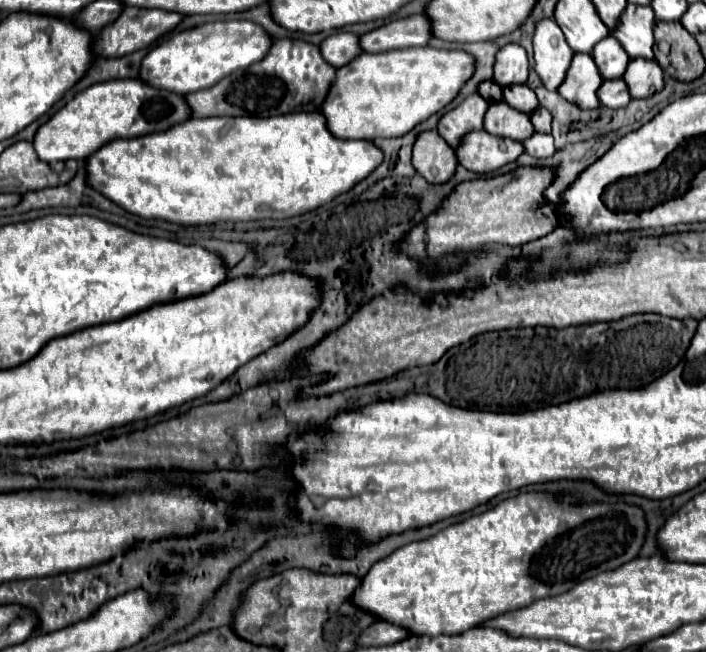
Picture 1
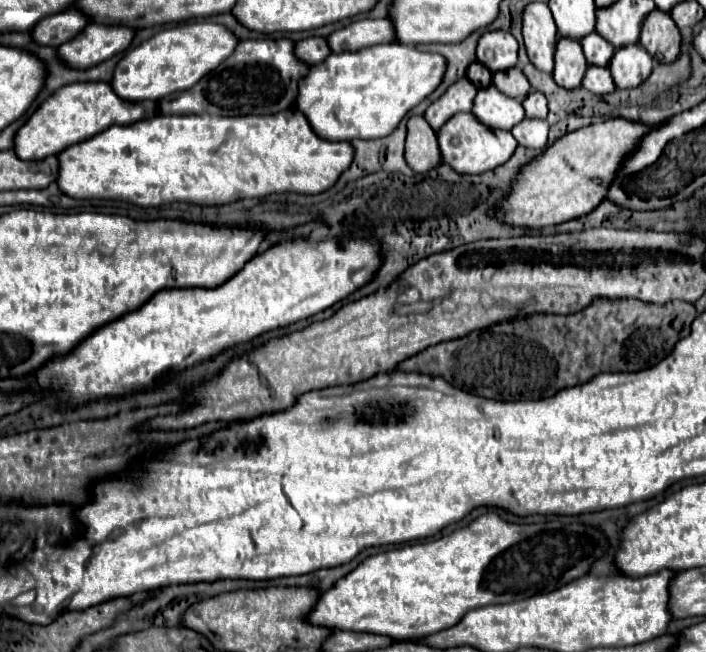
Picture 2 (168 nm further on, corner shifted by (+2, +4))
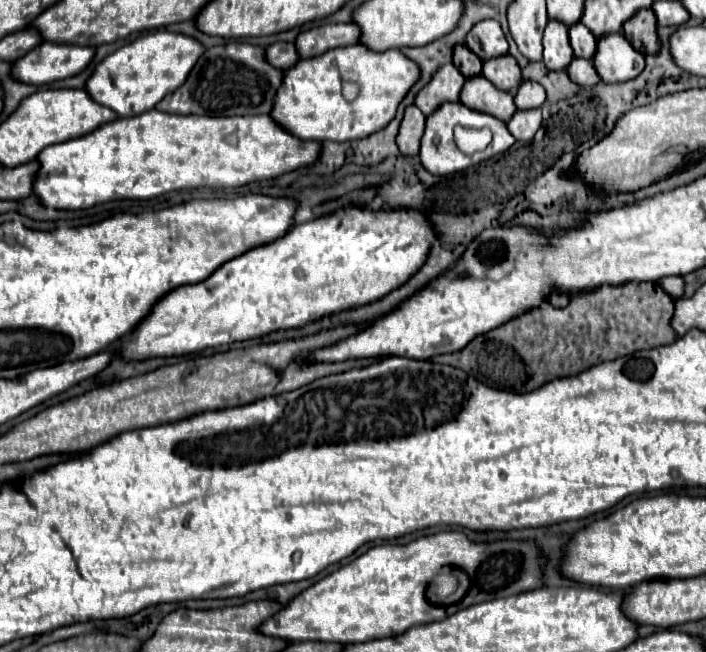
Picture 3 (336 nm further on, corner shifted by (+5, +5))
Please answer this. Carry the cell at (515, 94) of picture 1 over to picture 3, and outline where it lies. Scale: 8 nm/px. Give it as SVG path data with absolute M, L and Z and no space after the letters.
M498 56L482 64L482 74L500 90L516 90L522 80L522 70L514 56Z

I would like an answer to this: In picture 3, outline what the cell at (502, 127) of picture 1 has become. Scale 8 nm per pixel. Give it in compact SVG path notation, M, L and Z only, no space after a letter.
M474 76L474 80L466 80L460 102L472 110L492 114L504 122L508 122L510 116L516 112L514 96L510 92L494 88L494 84L490 84L484 76Z

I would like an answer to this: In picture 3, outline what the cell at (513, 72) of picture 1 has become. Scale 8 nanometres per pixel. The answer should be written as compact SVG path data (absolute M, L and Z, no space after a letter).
M480 20L466 36L466 46L476 52L480 60L490 60L508 52L508 42L496 20Z

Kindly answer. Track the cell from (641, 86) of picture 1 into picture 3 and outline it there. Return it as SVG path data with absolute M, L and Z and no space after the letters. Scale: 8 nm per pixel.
M614 32L598 38L592 64L602 82L626 82L644 70L644 56L620 32Z

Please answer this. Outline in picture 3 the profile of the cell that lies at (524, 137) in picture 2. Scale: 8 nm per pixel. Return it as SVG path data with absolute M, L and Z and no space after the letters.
M532 108L532 110L516 110L514 116L506 124L508 124L508 130L512 132L512 136L516 140L528 142L538 132L538 128L542 124L542 116L540 116L540 110L538 108Z

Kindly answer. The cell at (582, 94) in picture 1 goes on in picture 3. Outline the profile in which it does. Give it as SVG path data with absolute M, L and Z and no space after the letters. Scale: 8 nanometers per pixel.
M548 20L544 28L544 64L550 70L564 70L574 54L568 40L568 26L558 20Z

